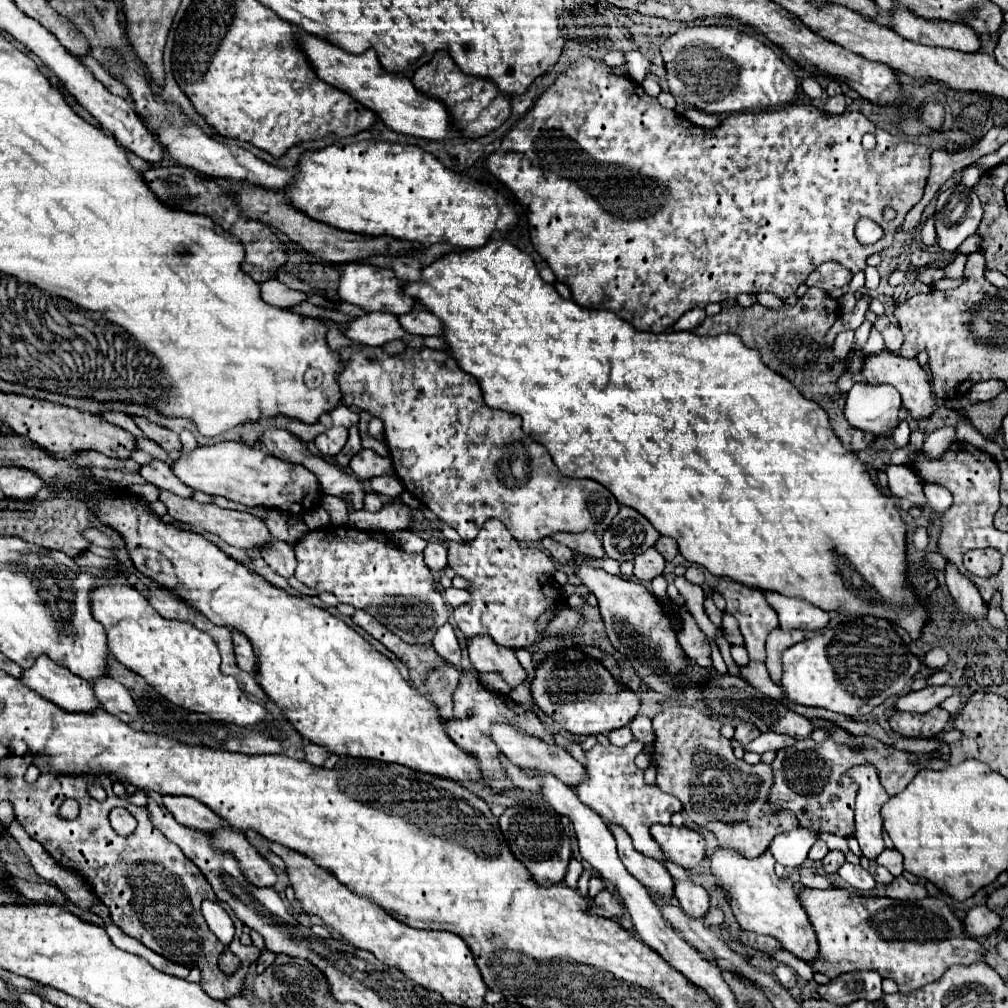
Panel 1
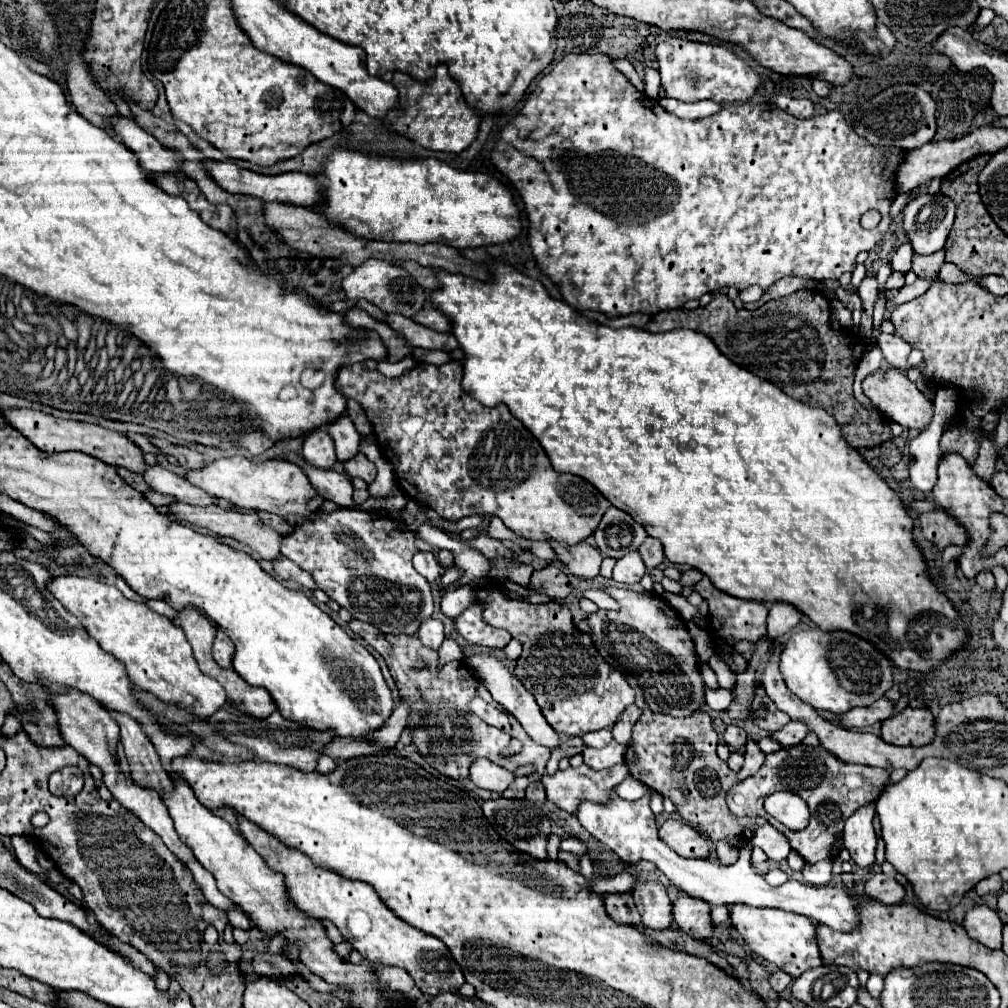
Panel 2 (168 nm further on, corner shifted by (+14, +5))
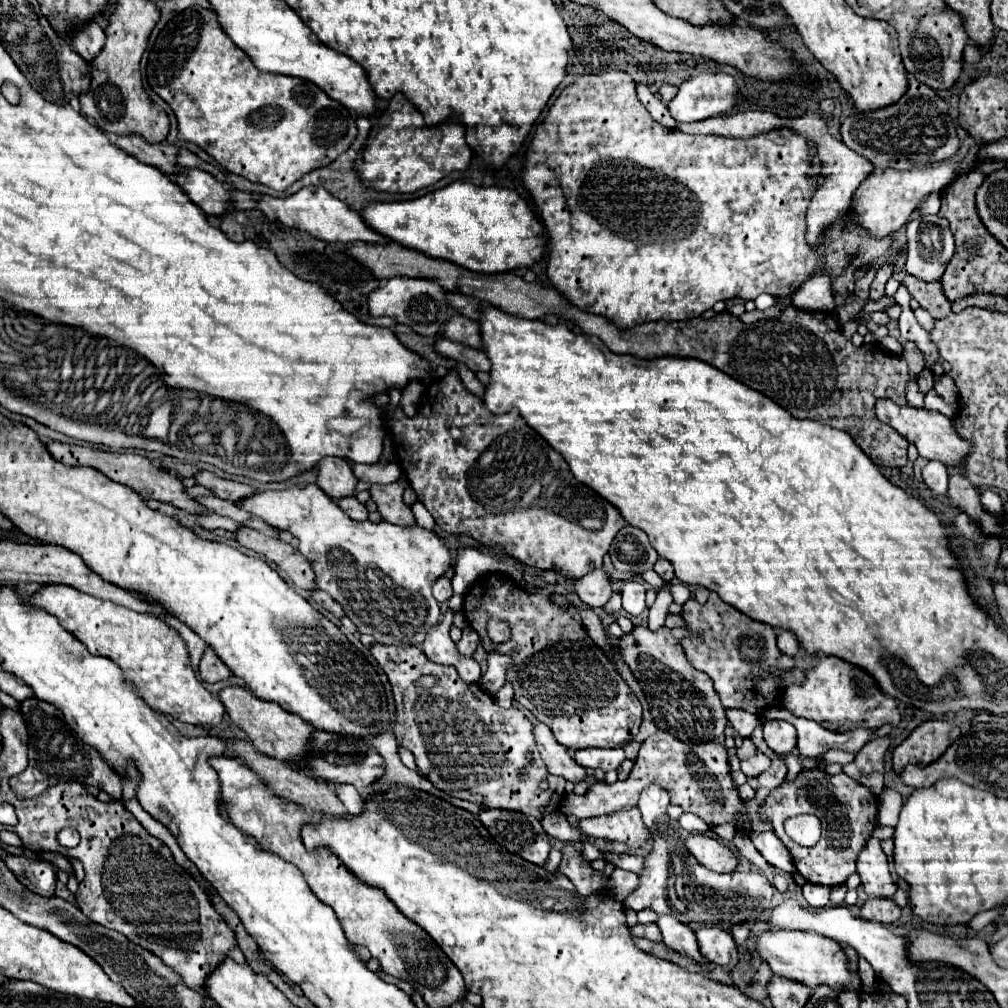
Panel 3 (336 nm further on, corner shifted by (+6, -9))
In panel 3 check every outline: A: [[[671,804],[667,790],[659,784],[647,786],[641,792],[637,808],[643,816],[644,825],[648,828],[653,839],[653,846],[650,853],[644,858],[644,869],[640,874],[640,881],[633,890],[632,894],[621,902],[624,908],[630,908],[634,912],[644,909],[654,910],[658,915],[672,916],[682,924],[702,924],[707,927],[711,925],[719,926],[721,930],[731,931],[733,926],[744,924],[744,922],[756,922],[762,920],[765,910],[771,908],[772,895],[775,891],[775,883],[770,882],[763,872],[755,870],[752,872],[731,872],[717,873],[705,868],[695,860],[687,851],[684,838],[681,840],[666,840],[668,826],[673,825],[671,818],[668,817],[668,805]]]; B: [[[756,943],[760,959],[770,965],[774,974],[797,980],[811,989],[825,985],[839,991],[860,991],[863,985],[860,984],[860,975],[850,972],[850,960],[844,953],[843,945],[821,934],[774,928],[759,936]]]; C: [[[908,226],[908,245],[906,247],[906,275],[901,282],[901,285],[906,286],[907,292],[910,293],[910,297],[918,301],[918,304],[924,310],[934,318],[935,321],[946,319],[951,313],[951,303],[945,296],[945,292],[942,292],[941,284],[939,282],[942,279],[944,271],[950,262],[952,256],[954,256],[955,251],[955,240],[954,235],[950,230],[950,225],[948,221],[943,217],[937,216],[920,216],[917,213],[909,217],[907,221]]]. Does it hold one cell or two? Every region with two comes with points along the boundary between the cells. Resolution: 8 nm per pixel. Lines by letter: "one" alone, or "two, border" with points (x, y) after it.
A: one
B: one
C: two, border (906, 273), (923, 281), (938, 281)

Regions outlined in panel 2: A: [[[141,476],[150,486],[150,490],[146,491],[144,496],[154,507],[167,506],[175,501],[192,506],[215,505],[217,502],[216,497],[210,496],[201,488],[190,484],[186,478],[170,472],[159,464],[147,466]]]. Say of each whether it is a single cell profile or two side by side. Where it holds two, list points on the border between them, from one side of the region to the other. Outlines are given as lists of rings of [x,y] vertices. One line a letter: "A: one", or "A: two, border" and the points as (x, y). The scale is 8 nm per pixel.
A: two, border (150, 489), (168, 494), (175, 500)

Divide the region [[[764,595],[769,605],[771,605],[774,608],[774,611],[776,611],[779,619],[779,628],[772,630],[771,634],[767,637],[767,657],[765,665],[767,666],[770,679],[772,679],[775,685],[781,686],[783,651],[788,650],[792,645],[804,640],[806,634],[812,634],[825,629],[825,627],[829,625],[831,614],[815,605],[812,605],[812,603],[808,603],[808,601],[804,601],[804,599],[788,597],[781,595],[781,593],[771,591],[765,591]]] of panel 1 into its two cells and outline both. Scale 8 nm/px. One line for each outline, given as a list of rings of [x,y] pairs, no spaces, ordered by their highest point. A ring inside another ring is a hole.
[[[765,591],[764,595],[769,605],[776,611],[779,628],[783,631],[801,629],[806,634],[812,634],[829,625],[831,614],[804,599],[771,591]]]
[[[776,628],[768,635],[765,665],[767,666],[770,679],[772,679],[775,685],[781,686],[783,651],[804,640],[805,636],[806,632],[801,631],[801,629],[783,631],[782,628]]]

